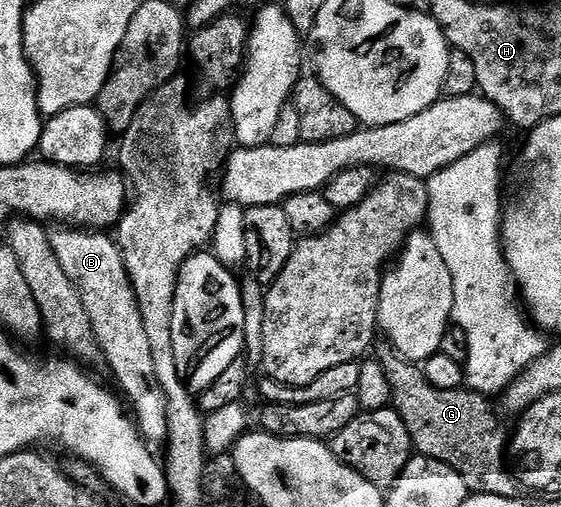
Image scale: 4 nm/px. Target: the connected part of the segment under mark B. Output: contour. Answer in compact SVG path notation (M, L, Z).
M78 226L56 228L59 229L52 231L50 237L57 260L85 302L85 310L91 319L91 328L96 334L102 357L115 374L124 392L122 395L128 400L140 436L148 445L166 445L165 390L161 390L161 382L157 380L153 349L149 347L149 337L145 334L141 306L137 306L137 294L125 270L118 243L99 230L84 230Z

